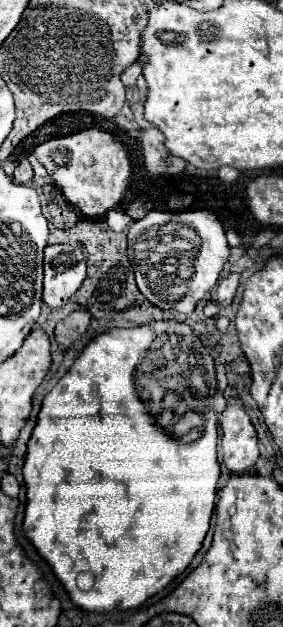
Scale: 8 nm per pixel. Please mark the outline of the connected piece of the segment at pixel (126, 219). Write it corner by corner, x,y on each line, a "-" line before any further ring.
117,209
110,210
106,214
105,220
108,226
114,232
122,232
128,230
132,222
132,218
129,215
127,215
124,211

